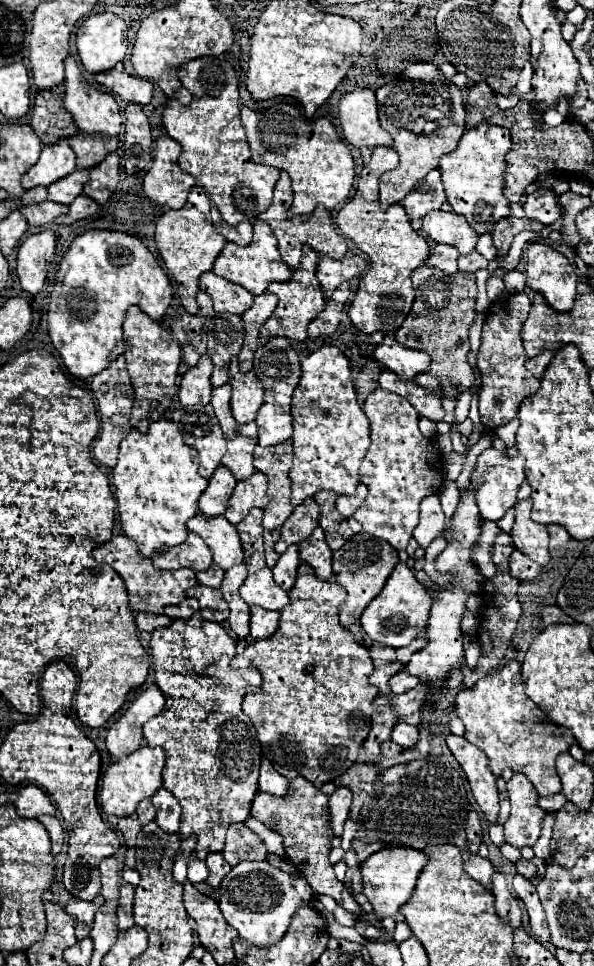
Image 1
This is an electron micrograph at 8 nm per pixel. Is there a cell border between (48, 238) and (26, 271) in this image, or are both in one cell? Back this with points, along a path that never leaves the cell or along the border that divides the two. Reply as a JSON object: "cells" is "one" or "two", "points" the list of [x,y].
{"cells":"one","points":[[32,255]]}

